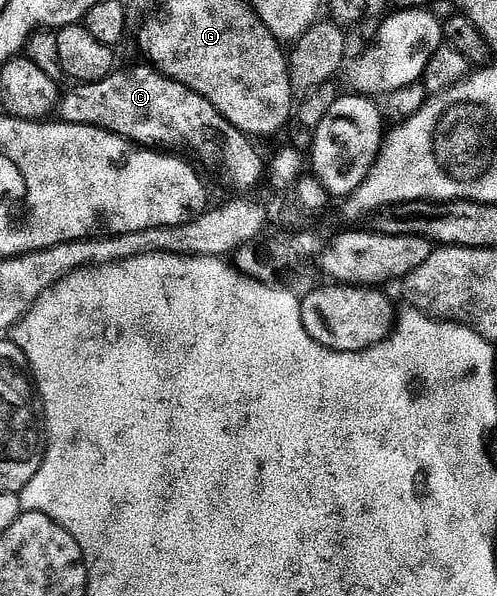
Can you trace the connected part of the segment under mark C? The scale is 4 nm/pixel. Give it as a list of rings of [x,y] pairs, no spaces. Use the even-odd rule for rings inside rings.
[[[151,64],[136,65],[133,69],[117,68],[108,77],[100,80],[77,84],[77,89],[72,89],[60,101],[60,113],[65,122],[70,125],[89,125],[117,133],[141,147],[160,147],[164,141],[164,125],[172,133],[177,133],[184,141],[192,144],[192,153],[199,155],[204,149],[211,149],[222,145],[228,149],[230,143],[236,143],[236,136],[240,130],[236,129],[222,116],[219,111],[208,102],[205,97],[192,93],[182,83],[165,77]]]

